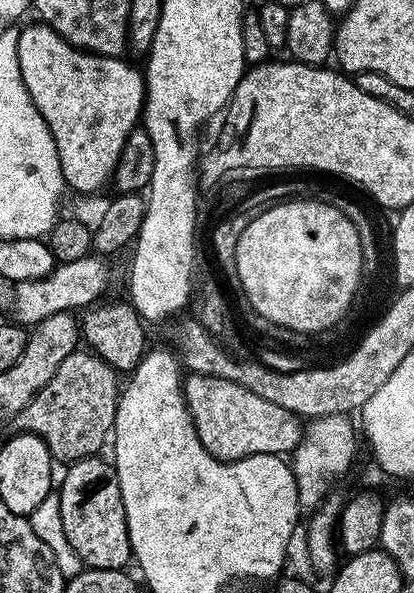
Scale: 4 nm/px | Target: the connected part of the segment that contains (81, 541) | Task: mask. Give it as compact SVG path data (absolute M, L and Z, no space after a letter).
M97 455L78 459L66 469L67 473L58 487L61 520L72 549L76 549L87 568L117 571L123 570L131 562L131 543L118 474L113 464L107 458L102 458Z

